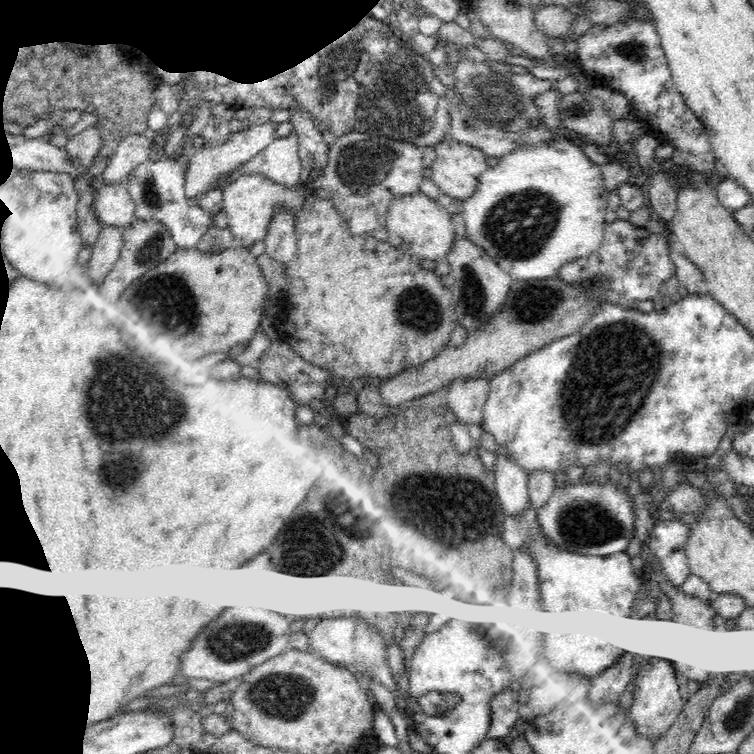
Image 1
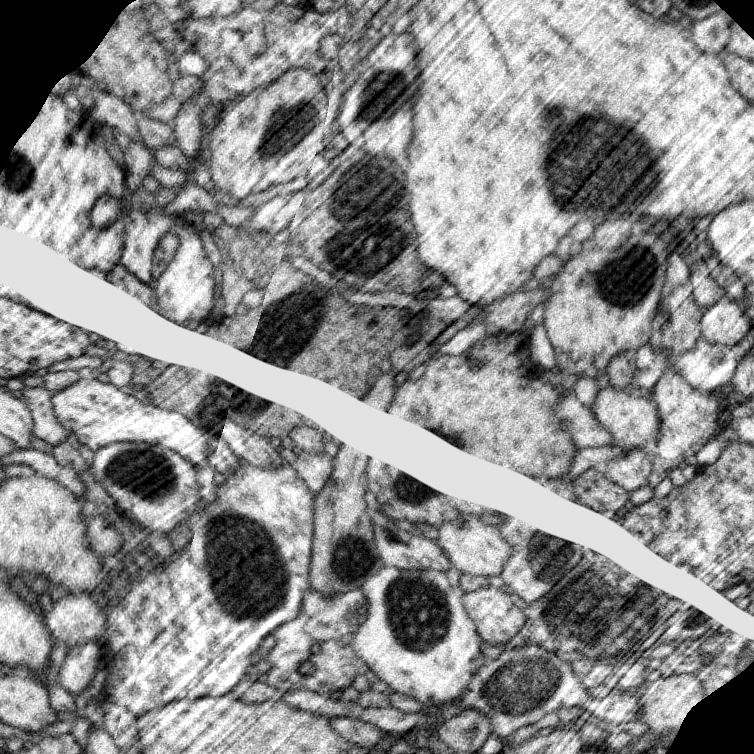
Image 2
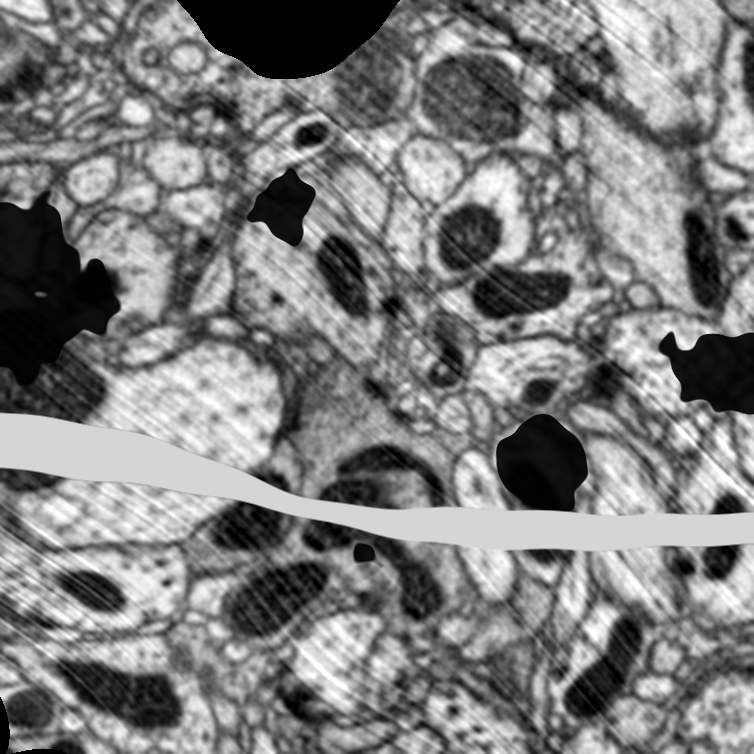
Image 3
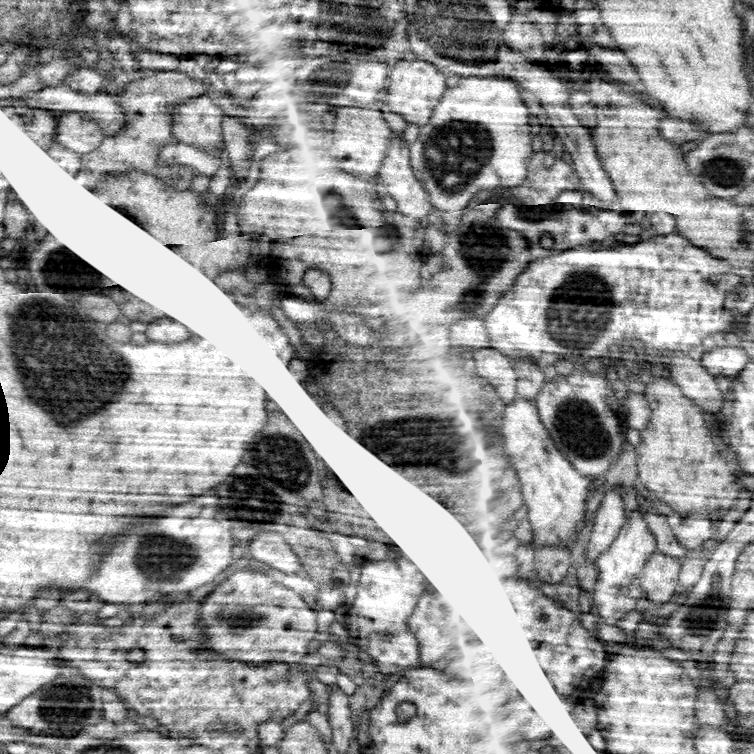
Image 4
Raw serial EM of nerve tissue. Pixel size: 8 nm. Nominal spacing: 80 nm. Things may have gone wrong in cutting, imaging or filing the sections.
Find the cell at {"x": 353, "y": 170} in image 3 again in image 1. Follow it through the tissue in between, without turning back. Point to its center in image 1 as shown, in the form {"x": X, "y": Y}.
{"x": 419, "y": 226}

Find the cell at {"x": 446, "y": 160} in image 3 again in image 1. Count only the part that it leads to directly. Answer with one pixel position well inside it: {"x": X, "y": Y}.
{"x": 455, "y": 173}

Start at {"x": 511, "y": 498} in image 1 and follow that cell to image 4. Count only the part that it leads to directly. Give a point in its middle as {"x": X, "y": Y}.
{"x": 498, "y": 371}

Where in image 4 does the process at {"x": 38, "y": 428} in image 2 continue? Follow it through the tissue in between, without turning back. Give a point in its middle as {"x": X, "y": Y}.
{"x": 609, "y": 519}

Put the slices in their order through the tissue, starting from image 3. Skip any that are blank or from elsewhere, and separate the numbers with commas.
3, 4, 2, 1

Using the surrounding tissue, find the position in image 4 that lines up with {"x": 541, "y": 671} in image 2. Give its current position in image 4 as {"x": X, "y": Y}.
{"x": 432, "y": 19}

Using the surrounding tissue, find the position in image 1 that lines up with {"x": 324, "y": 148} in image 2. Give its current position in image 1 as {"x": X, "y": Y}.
{"x": 304, "y": 638}

